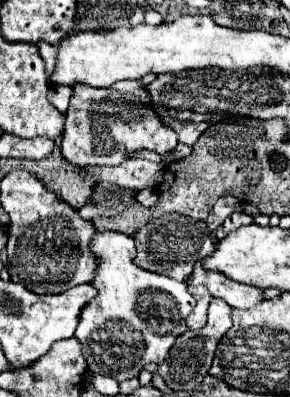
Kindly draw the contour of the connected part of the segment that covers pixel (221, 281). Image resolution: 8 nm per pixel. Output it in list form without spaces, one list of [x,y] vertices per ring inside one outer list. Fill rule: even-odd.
[[[196,263],[194,271],[186,277],[186,285],[208,287],[208,291],[214,297],[224,299],[232,309],[250,309],[264,299],[262,289],[246,285],[246,283],[236,283],[216,271],[204,271],[200,269],[200,263]]]

